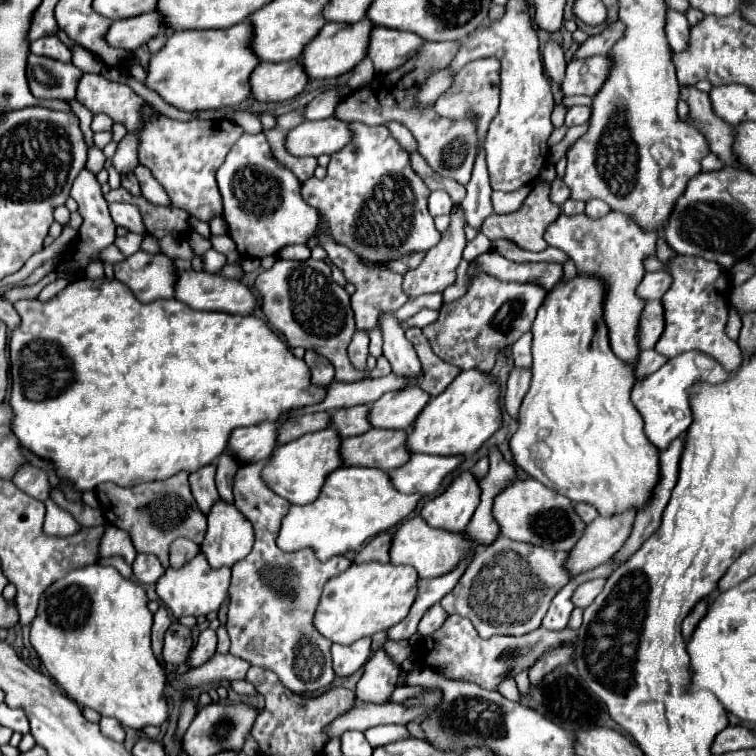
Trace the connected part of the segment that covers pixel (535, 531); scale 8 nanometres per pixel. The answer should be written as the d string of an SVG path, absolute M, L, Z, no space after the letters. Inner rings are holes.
M537 479L513 481L509 487L505 487L493 501L493 517L501 527L503 537L513 541L533 543L555 551L571 551L585 531L585 523L573 511L571 501L547 489ZM559 507L561 507L561 515L559 515Z

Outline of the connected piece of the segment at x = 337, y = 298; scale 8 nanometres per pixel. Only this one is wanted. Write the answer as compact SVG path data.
M277 259L269 271L263 271L255 281L261 295L261 309L273 329L283 333L289 347L315 349L335 367L335 381L361 381L369 371L357 371L347 359L347 345L355 333L355 317L349 305L347 291L331 279L331 269L325 261L285 261Z

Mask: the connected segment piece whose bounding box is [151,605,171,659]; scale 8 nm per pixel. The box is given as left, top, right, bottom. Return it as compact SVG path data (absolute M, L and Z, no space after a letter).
M161 605L159 609L157 609L157 613L155 613L155 623L153 623L153 635L151 635L151 639L153 639L153 651L155 651L155 655L161 659L161 647L163 647L163 635L165 635L165 631L169 629L169 625L171 625L171 619L169 619L169 613L167 613L167 609Z

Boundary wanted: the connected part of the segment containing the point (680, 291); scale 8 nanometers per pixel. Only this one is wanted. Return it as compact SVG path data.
M677 255L671 259L667 271L673 275L673 285L663 295L665 331L657 341L655 349L665 357L675 357L685 351L701 351L717 359L721 367L725 367L725 371L733 371L739 365L741 349L725 335L729 297L729 277L725 269L701 257Z

